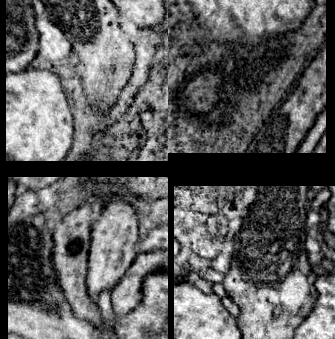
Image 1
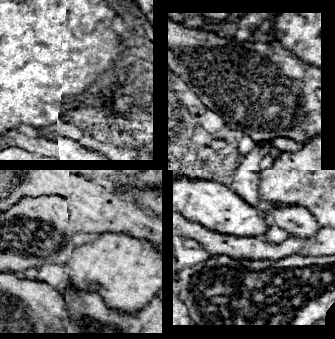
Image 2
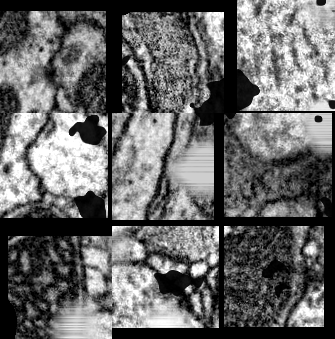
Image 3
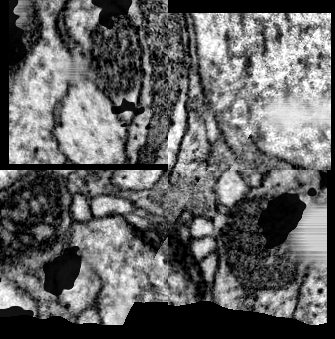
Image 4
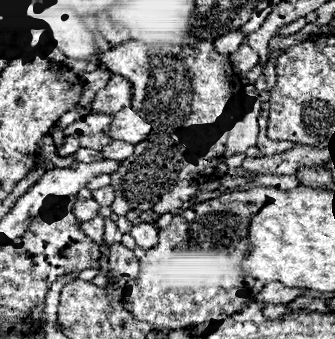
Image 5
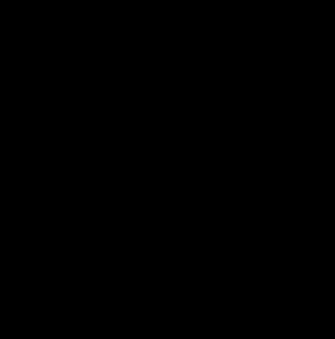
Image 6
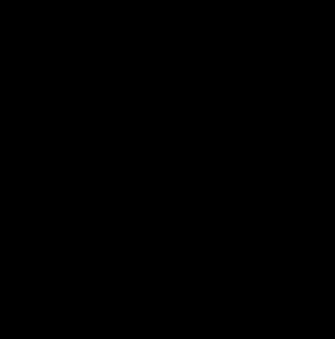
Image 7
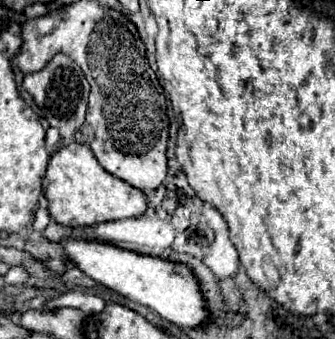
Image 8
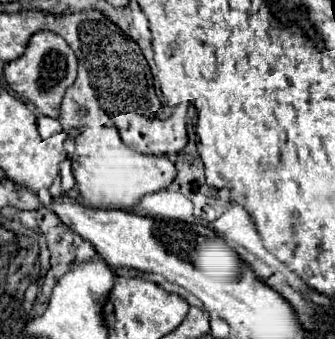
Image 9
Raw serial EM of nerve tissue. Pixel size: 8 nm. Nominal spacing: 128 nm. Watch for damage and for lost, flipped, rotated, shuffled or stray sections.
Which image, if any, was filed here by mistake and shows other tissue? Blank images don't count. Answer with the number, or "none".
5

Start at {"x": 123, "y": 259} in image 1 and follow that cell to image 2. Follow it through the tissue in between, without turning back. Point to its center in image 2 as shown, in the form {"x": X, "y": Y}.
{"x": 212, "y": 203}

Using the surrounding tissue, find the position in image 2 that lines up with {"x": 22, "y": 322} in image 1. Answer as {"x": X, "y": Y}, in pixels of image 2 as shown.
{"x": 299, "y": 317}

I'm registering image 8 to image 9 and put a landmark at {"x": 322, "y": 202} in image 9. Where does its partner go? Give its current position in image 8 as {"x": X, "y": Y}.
{"x": 302, "y": 235}

